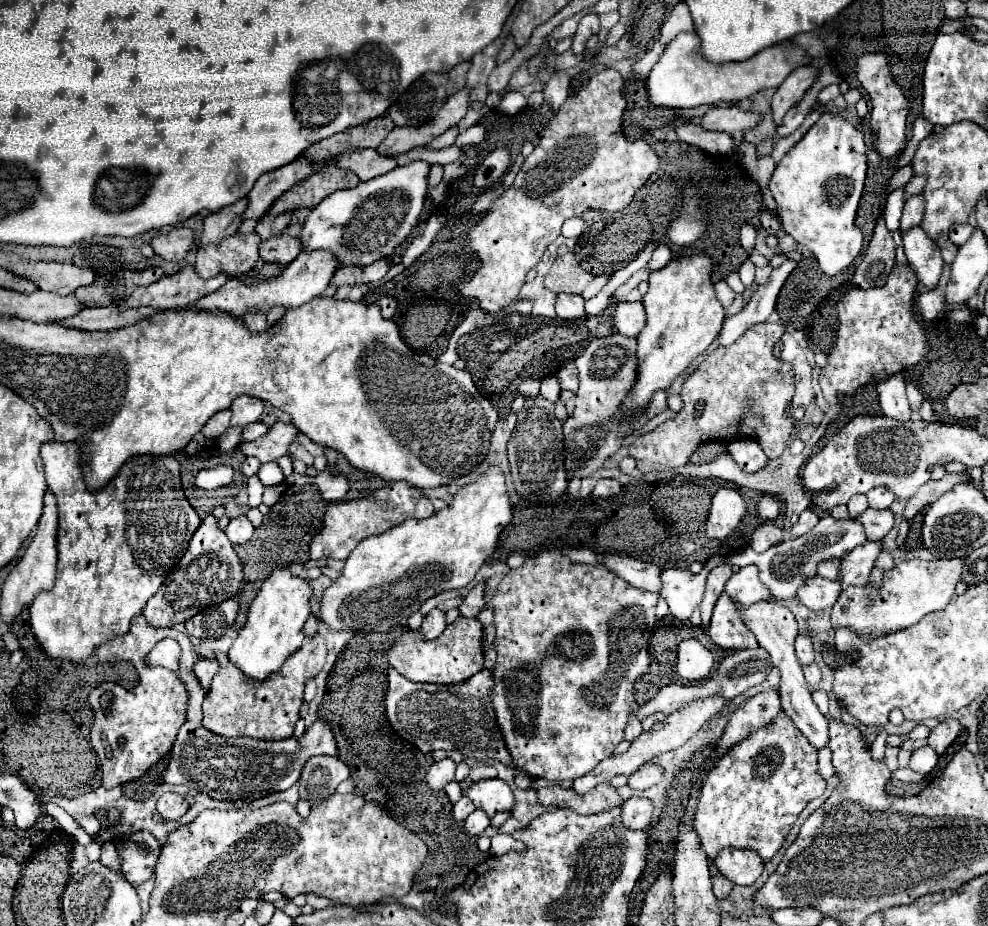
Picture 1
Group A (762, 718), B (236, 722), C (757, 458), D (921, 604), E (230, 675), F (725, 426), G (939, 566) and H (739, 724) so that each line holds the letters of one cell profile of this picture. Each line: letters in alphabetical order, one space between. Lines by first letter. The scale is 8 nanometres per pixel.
A H
B E
C
D G
F

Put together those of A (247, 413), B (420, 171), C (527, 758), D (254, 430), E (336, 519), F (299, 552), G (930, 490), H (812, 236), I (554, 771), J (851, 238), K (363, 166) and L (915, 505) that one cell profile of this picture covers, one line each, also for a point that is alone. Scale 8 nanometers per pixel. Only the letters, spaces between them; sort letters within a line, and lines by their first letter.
A
B
C I
D
E
F
G L
H J
K

